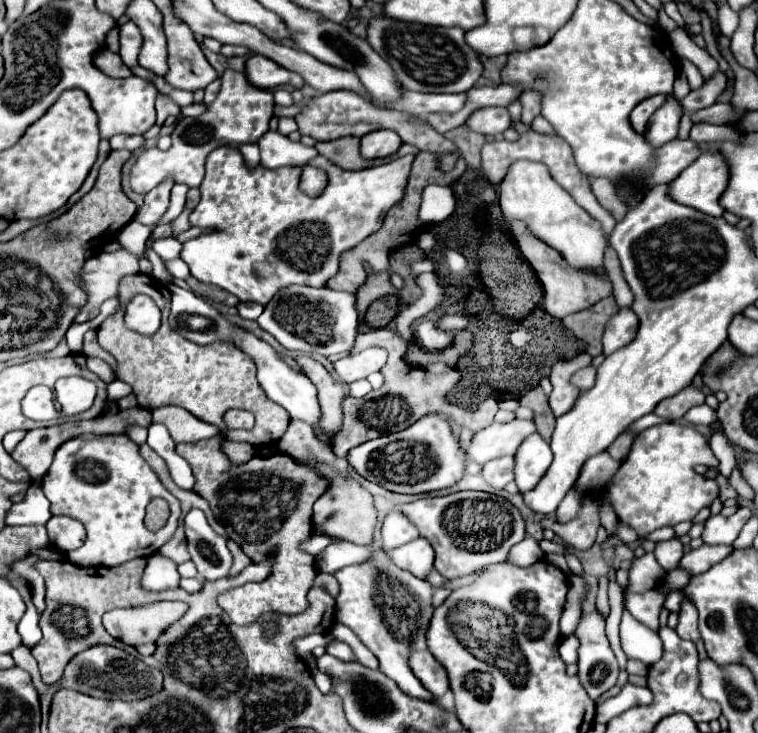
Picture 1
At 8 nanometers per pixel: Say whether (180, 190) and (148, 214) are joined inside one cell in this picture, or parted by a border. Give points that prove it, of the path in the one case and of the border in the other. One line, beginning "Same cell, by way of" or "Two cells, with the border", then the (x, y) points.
Two cells, with the border (166, 217), (166, 212), (168, 210), (170, 202), (170, 193), (175, 183)

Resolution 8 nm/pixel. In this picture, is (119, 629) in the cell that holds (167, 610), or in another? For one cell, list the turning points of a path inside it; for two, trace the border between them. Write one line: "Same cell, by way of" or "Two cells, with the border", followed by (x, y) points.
Same cell, by way of (143, 622)

